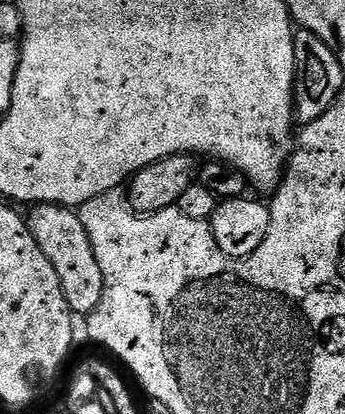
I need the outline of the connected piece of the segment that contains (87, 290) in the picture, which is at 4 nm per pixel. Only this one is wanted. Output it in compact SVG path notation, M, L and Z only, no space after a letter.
M39 203L31 206L29 211L30 215L25 216L26 227L36 245L40 245L40 253L44 253L52 269L56 269L56 277L60 277L60 289L64 289L64 301L68 301L75 316L90 316L104 295L104 273L100 273L100 261L96 261L92 253L88 229L84 229L77 210L62 207L58 203Z

